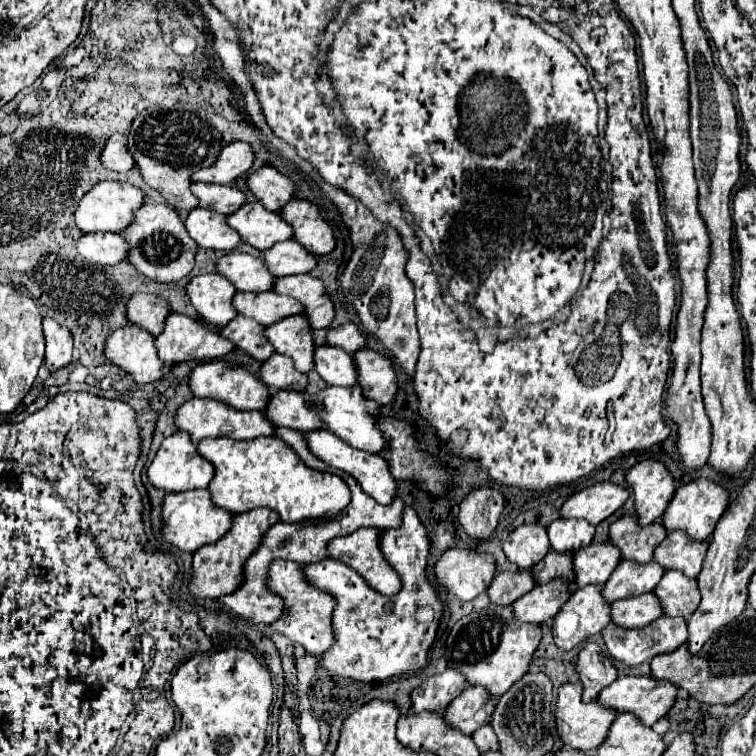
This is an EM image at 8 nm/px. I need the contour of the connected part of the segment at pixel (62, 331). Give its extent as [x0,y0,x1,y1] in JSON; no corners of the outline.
[43,317,73,373]

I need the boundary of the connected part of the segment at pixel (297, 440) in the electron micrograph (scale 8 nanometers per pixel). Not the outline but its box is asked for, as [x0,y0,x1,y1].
[275,429,327,471]

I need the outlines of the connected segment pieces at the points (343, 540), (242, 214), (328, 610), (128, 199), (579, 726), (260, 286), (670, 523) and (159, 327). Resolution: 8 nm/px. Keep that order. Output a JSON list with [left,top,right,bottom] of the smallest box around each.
[[327,527,401,595],[227,203,293,251],[267,559,335,655],[73,181,143,233],[555,683,615,753],[217,253,273,291],[661,479,729,541],[125,293,171,337]]

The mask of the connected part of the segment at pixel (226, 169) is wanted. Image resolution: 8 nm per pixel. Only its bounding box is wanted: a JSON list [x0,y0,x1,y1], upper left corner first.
[193,141,253,183]

